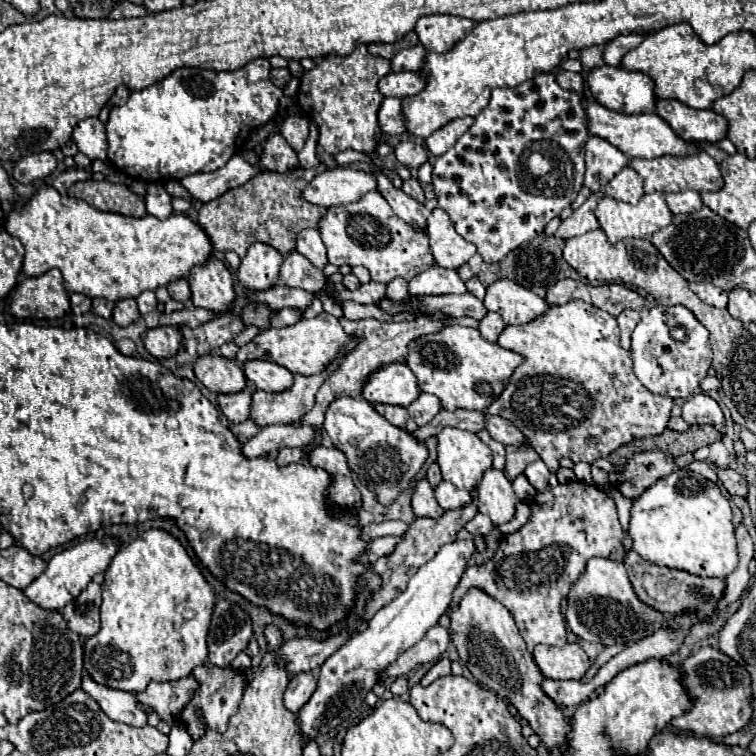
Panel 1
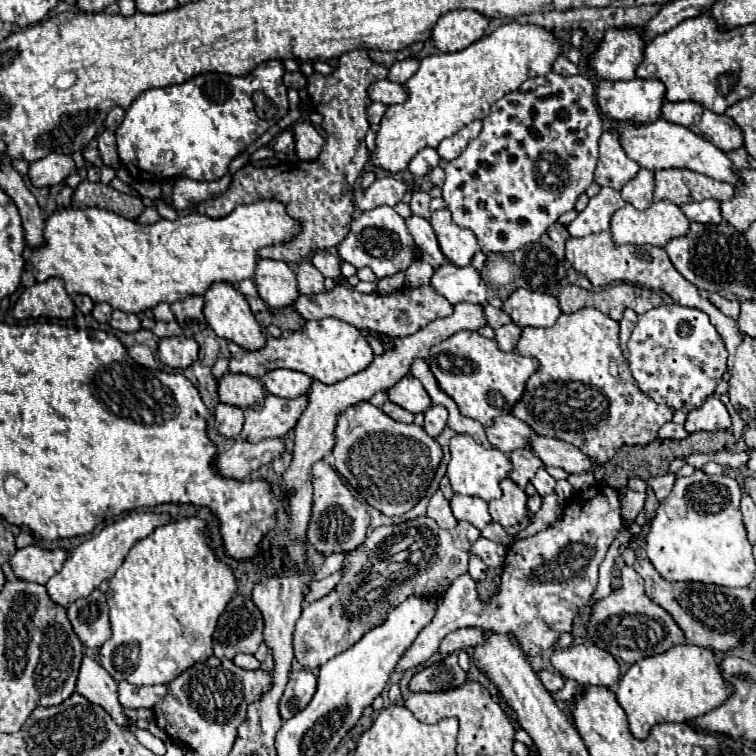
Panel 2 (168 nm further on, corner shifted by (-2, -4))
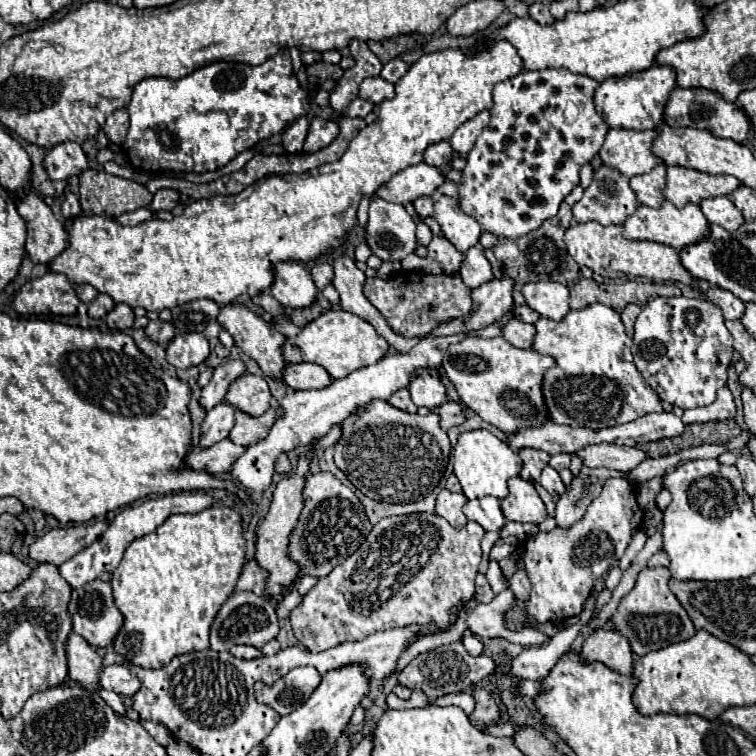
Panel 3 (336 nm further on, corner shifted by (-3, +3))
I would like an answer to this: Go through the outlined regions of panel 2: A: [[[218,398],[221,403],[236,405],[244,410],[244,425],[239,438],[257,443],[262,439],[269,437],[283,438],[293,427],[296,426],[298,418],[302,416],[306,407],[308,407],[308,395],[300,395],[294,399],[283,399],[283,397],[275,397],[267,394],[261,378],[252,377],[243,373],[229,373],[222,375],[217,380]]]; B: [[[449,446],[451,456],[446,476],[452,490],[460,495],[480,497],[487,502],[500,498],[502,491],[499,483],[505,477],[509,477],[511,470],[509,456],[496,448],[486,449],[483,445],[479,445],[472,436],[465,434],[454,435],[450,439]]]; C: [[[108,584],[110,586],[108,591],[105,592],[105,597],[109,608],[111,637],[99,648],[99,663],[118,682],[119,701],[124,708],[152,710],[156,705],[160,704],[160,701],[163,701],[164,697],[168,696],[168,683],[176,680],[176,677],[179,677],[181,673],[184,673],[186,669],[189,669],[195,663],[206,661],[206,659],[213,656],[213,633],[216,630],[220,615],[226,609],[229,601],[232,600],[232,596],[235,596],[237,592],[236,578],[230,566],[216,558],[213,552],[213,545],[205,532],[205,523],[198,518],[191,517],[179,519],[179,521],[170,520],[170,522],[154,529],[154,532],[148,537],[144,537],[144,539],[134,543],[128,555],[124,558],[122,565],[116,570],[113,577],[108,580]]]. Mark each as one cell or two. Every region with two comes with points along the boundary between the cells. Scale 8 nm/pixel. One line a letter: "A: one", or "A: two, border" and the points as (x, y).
A: two, border (266, 393), (260, 404), (255, 407), (248, 406), (244, 410)
B: one
C: two, border (118, 682), (125, 680), (136, 686), (156, 683), (166, 685)

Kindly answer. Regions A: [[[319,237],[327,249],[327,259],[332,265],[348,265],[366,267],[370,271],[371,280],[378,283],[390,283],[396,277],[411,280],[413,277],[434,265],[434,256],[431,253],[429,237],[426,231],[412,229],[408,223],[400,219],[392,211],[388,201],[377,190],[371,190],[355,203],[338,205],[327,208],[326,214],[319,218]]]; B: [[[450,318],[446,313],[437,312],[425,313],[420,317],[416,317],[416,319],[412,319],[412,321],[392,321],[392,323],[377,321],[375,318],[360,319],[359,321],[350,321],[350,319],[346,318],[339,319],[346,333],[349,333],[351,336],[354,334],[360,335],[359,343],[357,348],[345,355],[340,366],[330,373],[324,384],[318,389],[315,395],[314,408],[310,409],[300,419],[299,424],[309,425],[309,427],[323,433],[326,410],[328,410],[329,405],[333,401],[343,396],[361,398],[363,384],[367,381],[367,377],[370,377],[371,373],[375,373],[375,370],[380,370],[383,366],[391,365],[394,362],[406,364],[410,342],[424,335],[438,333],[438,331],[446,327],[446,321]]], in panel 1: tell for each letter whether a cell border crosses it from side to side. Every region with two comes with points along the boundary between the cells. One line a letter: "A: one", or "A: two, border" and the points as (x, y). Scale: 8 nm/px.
A: one
B: one

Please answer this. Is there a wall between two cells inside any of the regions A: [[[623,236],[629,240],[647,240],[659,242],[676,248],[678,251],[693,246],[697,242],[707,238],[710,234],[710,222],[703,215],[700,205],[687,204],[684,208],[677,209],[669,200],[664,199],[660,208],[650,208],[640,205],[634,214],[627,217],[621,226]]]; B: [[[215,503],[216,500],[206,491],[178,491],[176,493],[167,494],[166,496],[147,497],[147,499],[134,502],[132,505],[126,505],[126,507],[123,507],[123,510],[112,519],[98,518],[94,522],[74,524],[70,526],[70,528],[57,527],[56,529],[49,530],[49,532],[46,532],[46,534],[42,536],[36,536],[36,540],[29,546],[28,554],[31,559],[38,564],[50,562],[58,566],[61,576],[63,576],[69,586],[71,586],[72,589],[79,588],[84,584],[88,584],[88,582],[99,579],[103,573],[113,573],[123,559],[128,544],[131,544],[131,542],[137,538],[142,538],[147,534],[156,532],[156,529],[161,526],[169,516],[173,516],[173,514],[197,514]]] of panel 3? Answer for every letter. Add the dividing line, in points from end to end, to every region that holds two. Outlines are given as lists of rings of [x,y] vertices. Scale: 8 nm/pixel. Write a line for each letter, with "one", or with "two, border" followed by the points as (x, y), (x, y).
A: one
B: two, border (110, 519), (104, 531), (90, 544), (58, 566)

